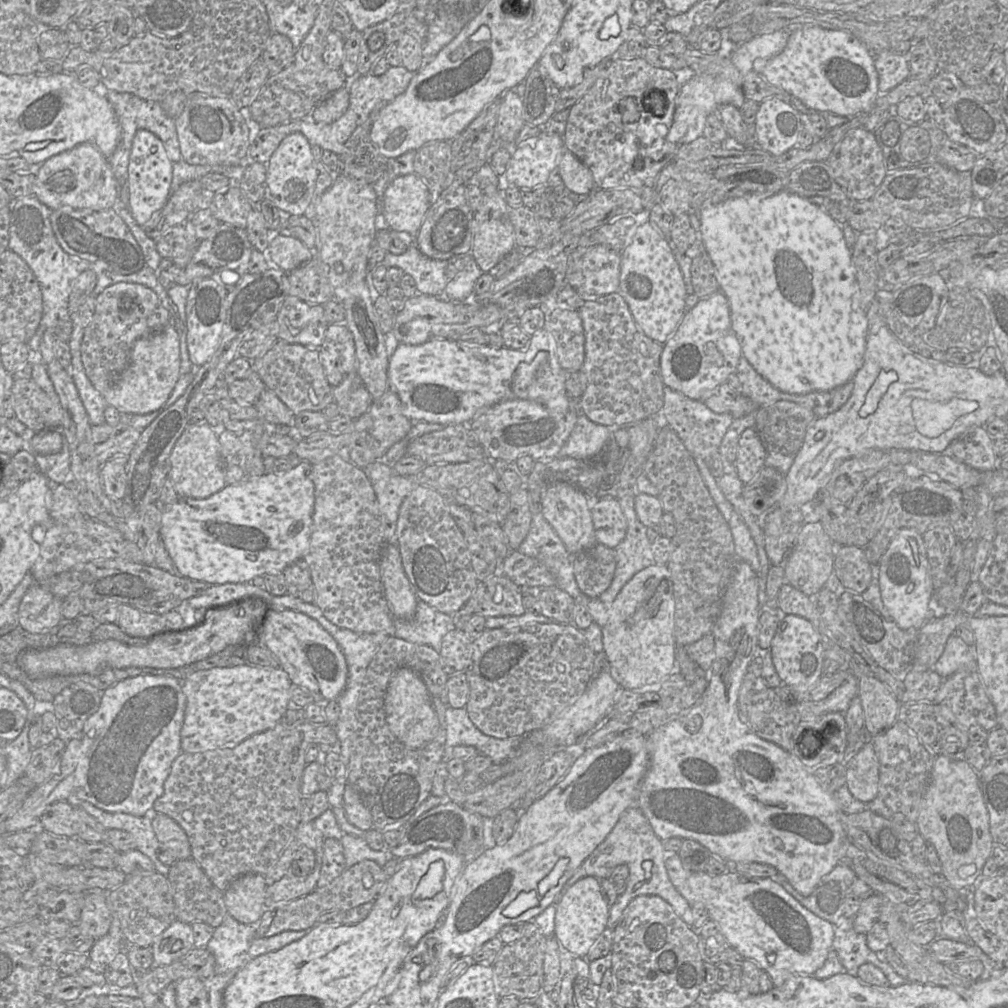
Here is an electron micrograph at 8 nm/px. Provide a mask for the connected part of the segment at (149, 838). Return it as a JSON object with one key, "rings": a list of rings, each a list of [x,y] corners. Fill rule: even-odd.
{"rings":[[[68,798],[67,802],[75,808],[86,811],[106,829],[120,829],[129,832],[135,840],[136,849],[152,861],[156,872],[167,877],[169,867],[161,863],[157,857],[160,843],[152,828],[152,818],[157,812],[148,812],[144,816],[134,816],[122,812],[108,812],[78,798]]]}

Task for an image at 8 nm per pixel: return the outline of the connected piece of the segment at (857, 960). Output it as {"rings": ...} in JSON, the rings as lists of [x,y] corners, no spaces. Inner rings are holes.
{"rings":[[[842,916],[836,924],[833,924],[832,949],[836,951],[844,972],[856,976],[860,965],[872,963],[885,974],[891,986],[905,983],[906,980],[884,960],[884,951],[875,953],[867,946],[866,935],[855,931],[853,919]]]}

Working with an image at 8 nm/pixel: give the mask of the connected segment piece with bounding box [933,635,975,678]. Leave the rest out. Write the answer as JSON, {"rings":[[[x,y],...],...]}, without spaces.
{"rings":[[[951,635],[933,670],[942,678],[948,678],[972,660],[975,660],[974,646],[967,645],[957,635]]]}

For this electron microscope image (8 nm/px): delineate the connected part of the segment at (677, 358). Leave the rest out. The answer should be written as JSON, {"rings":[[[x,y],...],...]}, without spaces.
{"rings":[[[718,291],[699,299],[691,310],[685,312],[675,332],[663,344],[660,357],[662,382],[664,386],[670,387],[691,399],[702,400],[722,383],[727,382],[730,374],[737,371],[741,357],[741,345],[731,325],[728,299],[722,292]]]}

